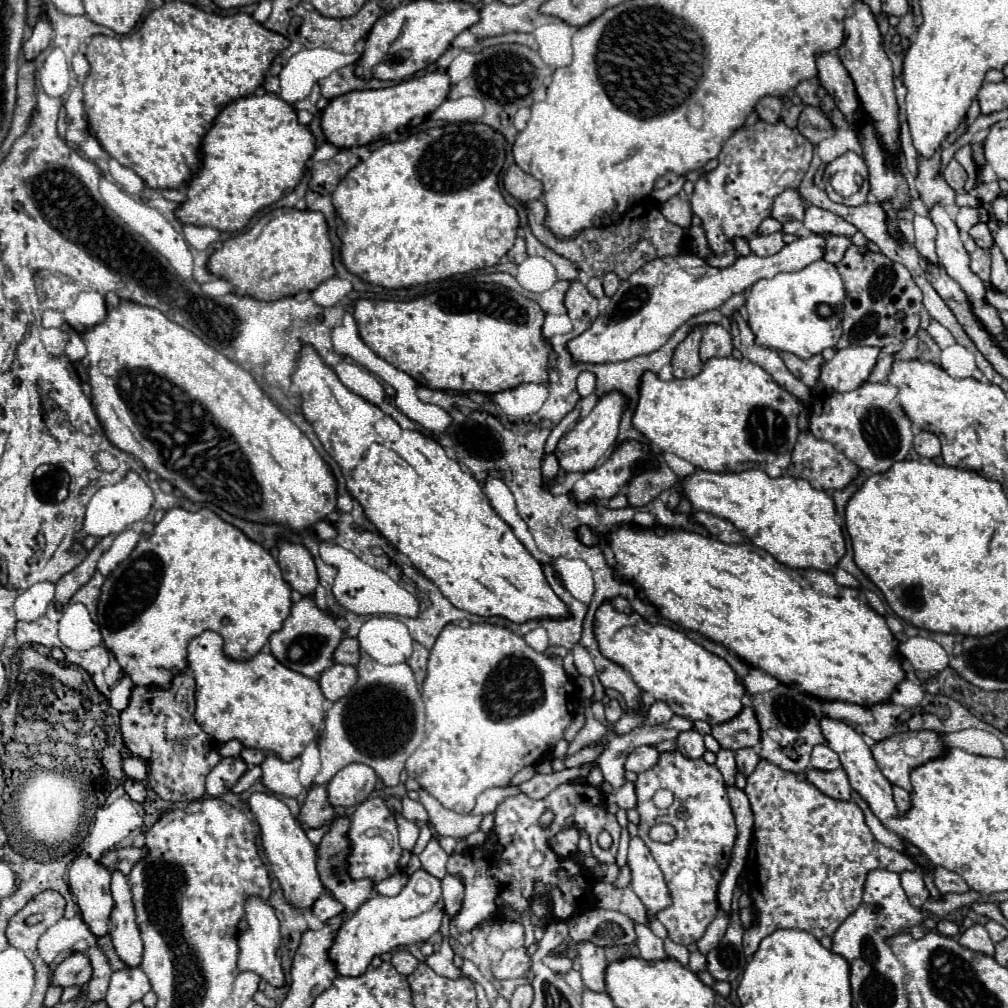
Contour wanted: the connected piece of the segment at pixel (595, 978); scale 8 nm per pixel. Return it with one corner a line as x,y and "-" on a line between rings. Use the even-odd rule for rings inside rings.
586,942
577,944
577,958
574,961
582,966
580,974
586,988
592,988
592,992
606,992
604,976
606,976
606,956
604,950

